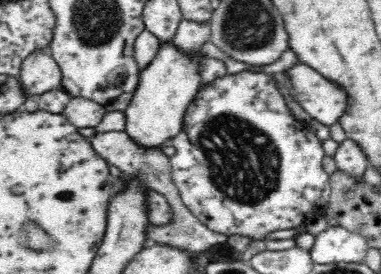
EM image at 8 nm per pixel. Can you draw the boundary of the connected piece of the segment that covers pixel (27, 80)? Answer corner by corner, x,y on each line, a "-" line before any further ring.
48,46
34,50
24,59
18,78
24,91
33,98
59,86
61,70

